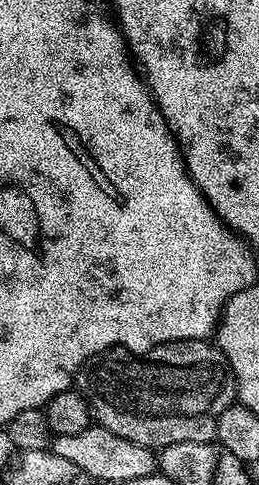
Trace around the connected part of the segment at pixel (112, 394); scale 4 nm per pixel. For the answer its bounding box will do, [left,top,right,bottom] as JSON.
[73,340,236,450]

